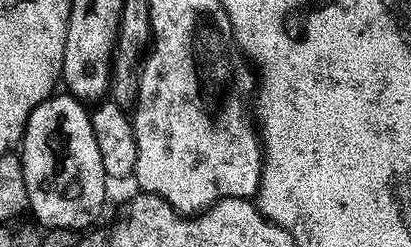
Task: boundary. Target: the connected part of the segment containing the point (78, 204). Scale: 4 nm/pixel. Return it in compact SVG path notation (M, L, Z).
M55 93L32 109L22 135L20 156L30 198L29 210L48 229L89 228L106 203L108 180L92 133L90 111L82 107L85 106L73 95Z

